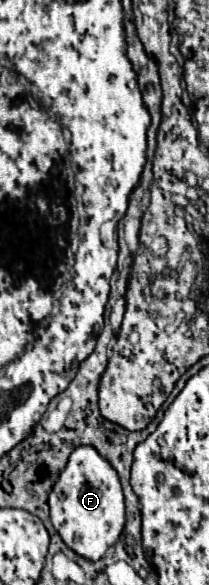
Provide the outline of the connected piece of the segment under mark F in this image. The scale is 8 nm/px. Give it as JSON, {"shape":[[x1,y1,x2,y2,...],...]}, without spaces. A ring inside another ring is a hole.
{"shape":[[92,446,72,450,64,472,60,472,48,494,48,506,52,526,58,530,64,544,88,560,100,560,106,550,116,544,126,520,124,494,116,470]]}

